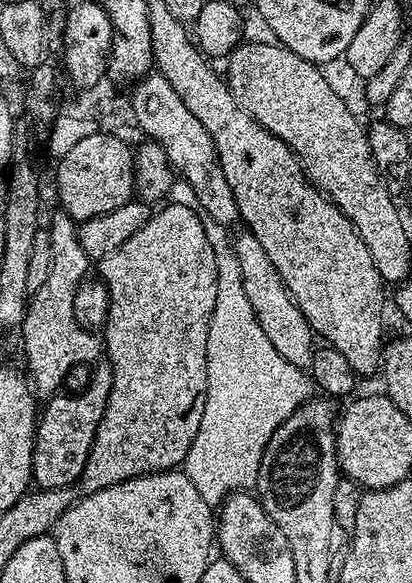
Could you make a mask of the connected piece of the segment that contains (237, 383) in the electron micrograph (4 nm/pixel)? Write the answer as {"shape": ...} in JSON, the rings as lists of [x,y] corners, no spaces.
{"shape":[[[204,219],[204,228],[210,245],[216,254],[218,269],[218,297],[214,301],[214,313],[210,317],[210,333],[206,337],[206,373],[208,374],[208,396],[204,402],[202,425],[194,445],[190,445],[184,458],[182,470],[190,477],[194,489],[198,489],[202,501],[213,509],[232,494],[233,491],[255,488],[260,475],[260,462],[264,456],[270,437],[277,429],[310,398],[310,379],[301,368],[295,367],[270,345],[254,309],[250,309],[250,300],[246,298],[246,289],[242,286],[242,265],[238,265],[236,251],[232,248],[229,228],[213,219]]]}

